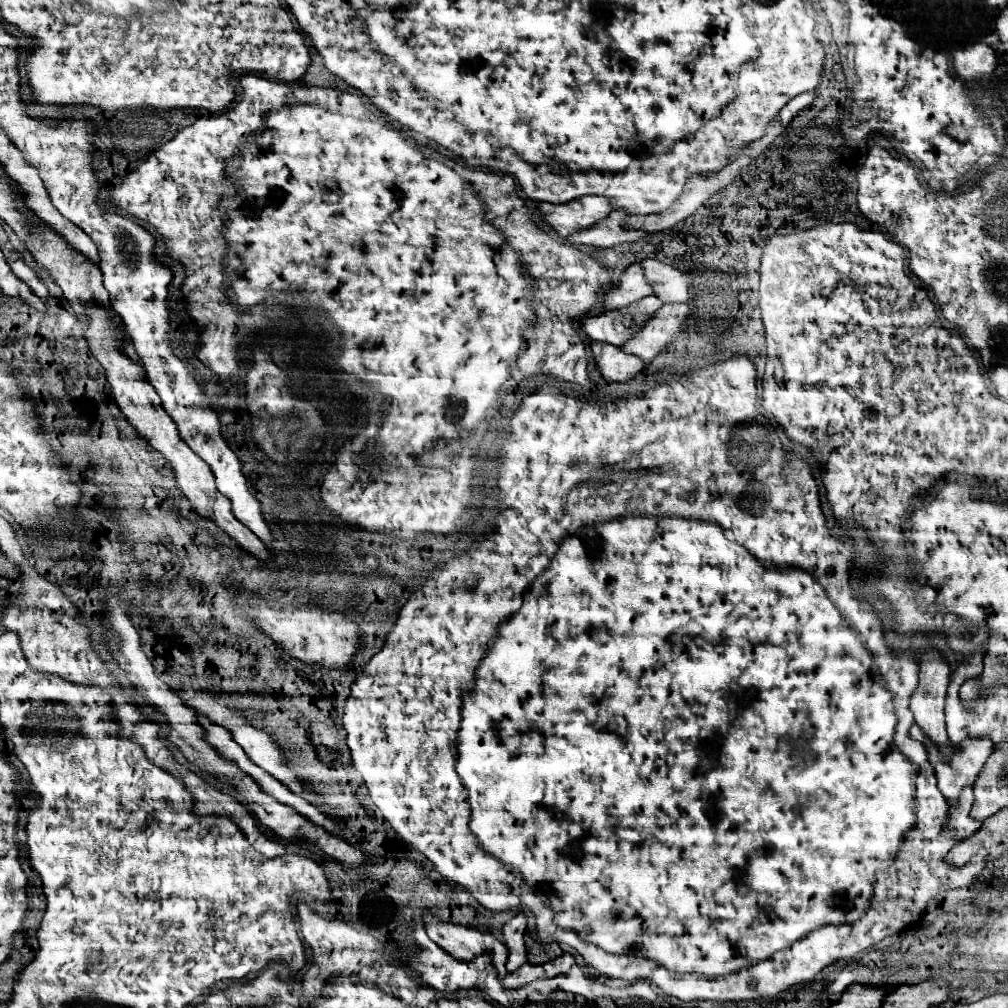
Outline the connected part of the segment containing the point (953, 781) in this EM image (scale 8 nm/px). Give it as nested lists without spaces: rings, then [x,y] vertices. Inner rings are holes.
[[[914,724],[910,728],[910,736],[914,740],[922,740],[928,756],[930,756],[930,764],[936,770],[936,778],[938,778],[938,788],[942,790],[942,794],[948,798],[950,806],[956,806],[956,796],[960,794],[960,790],[966,784],[974,784],[978,778],[978,772],[982,770],[986,758],[992,752],[994,744],[980,744],[980,740],[964,740],[964,748],[954,750],[954,754],[944,760],[944,756],[940,756],[936,744],[930,744],[924,736],[924,732]]]

